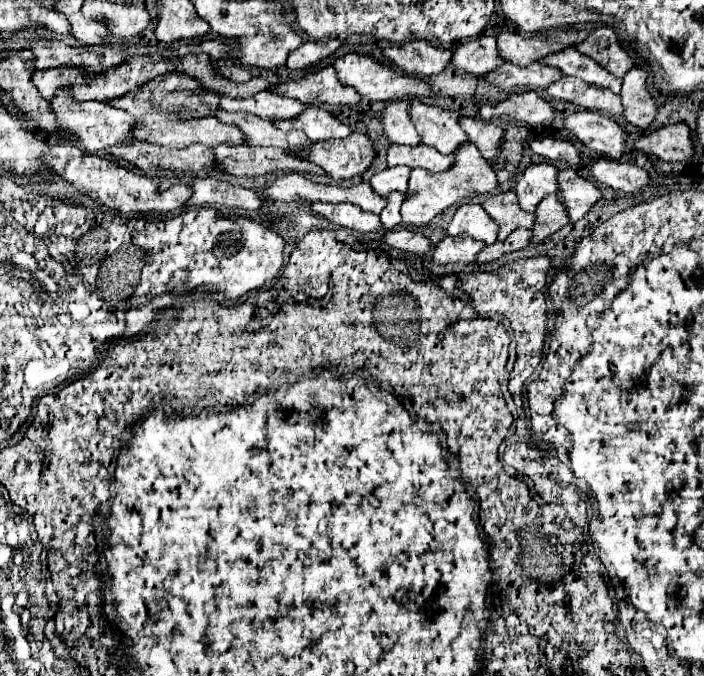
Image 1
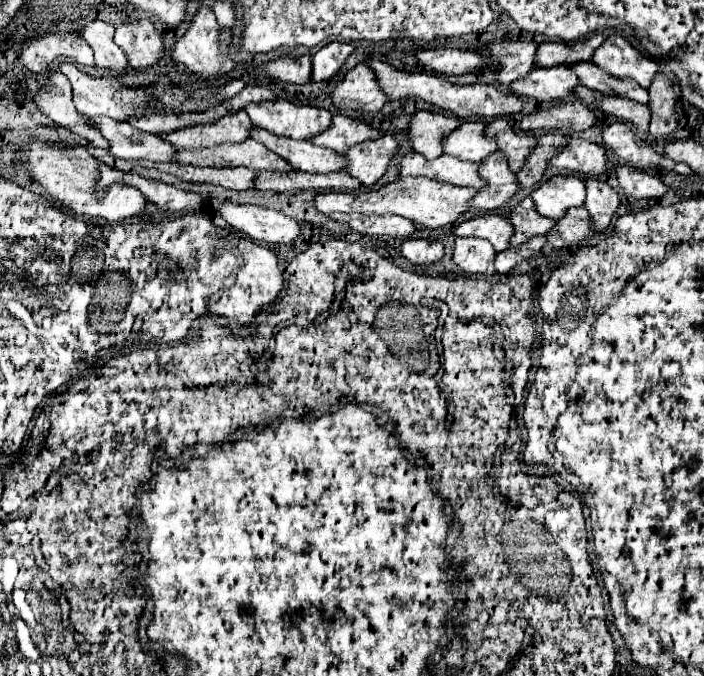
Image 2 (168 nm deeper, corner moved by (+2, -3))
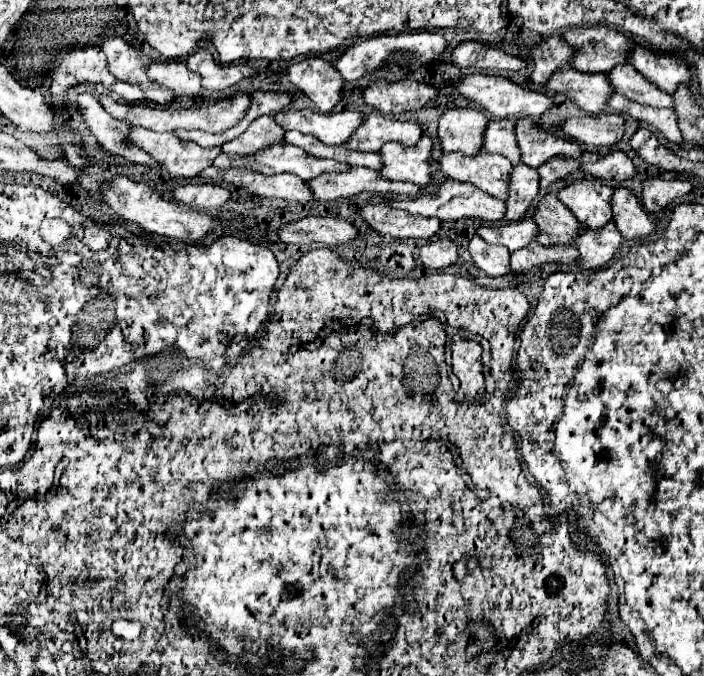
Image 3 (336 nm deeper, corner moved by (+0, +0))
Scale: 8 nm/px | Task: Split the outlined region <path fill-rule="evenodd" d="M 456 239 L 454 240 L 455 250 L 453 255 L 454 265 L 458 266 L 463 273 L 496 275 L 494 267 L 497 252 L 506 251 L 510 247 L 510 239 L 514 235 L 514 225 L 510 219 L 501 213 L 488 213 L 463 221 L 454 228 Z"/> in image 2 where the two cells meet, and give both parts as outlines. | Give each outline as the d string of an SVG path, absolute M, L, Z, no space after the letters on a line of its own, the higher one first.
M488 213L463 221L454 228L456 237L487 239L495 252L506 251L514 235L514 225L501 213Z
M456 237L454 244L452 260L463 273L496 275L494 260L497 252L490 241L480 238Z

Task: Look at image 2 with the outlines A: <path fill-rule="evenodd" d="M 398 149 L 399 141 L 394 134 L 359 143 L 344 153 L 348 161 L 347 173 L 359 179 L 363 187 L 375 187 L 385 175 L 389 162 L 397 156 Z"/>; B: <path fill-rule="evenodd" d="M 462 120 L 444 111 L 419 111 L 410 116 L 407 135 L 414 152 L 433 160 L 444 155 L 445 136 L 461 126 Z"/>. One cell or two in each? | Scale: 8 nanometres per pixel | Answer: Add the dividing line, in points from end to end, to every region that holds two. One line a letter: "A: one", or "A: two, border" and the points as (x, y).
A: one
B: one

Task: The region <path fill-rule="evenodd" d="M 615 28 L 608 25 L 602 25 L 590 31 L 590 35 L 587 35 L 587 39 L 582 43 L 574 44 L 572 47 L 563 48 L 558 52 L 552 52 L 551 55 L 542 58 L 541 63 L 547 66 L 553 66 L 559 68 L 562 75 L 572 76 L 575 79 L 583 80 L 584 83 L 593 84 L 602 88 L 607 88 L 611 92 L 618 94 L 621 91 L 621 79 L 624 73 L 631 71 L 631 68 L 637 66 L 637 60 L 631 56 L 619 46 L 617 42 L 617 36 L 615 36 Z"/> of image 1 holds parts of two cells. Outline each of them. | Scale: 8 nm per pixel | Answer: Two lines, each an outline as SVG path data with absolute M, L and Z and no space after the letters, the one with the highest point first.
M602 25L590 31L587 39L582 43L574 44L573 47L584 56L591 57L600 67L606 68L612 76L622 78L624 73L631 71L631 68L637 66L637 60L619 46L615 28L608 25Z
M573 46L552 52L540 61L547 66L559 68L562 75L575 77L593 86L607 88L618 95L621 91L620 78L612 76L606 68L600 67L595 60L579 53Z

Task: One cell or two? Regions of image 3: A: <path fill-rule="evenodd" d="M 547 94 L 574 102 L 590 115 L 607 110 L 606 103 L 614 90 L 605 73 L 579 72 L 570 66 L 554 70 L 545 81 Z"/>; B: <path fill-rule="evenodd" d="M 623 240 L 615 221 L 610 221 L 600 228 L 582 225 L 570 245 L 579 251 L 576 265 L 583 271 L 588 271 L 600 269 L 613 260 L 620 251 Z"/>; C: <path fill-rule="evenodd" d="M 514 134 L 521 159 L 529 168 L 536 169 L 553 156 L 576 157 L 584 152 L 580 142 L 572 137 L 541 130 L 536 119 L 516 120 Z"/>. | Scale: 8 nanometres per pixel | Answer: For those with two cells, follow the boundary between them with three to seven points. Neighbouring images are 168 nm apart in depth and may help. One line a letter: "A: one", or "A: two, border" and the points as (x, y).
A: one
B: one
C: one

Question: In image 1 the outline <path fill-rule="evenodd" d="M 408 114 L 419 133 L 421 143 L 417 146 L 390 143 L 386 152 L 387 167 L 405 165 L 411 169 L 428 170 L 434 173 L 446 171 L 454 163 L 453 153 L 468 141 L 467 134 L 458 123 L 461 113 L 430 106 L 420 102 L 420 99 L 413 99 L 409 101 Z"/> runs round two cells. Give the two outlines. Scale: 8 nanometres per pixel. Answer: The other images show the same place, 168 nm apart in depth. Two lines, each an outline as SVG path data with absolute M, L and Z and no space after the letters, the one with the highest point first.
M409 101L408 114L414 128L419 133L421 143L436 148L439 153L448 155L468 141L467 134L459 126L461 113L444 110L420 102Z
M390 143L387 147L387 167L405 165L429 172L446 171L454 163L454 155L444 155L436 148L419 143L417 146Z

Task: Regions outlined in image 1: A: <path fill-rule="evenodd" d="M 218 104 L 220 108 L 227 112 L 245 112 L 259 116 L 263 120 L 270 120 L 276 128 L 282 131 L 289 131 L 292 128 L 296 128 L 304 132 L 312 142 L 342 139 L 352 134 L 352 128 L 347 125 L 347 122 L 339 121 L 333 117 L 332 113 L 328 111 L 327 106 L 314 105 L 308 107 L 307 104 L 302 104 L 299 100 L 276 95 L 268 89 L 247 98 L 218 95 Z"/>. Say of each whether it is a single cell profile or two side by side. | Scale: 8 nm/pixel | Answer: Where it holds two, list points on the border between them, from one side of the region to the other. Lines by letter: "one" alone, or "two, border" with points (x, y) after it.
A: two, border (307, 106), (300, 114), (293, 118), (275, 118), (272, 121)

